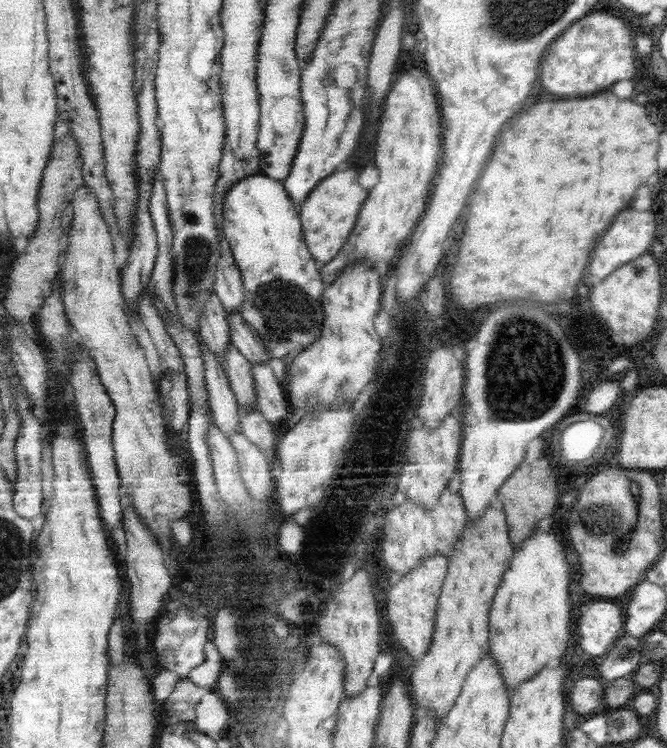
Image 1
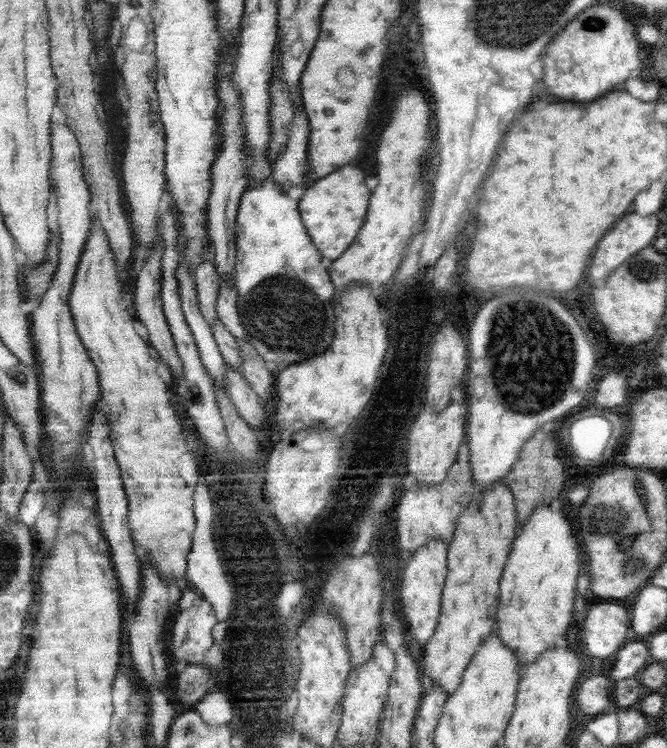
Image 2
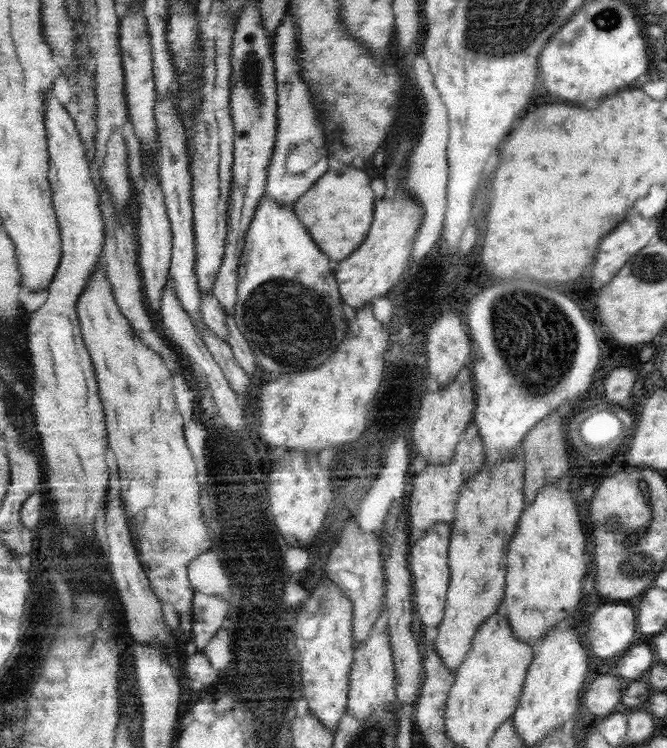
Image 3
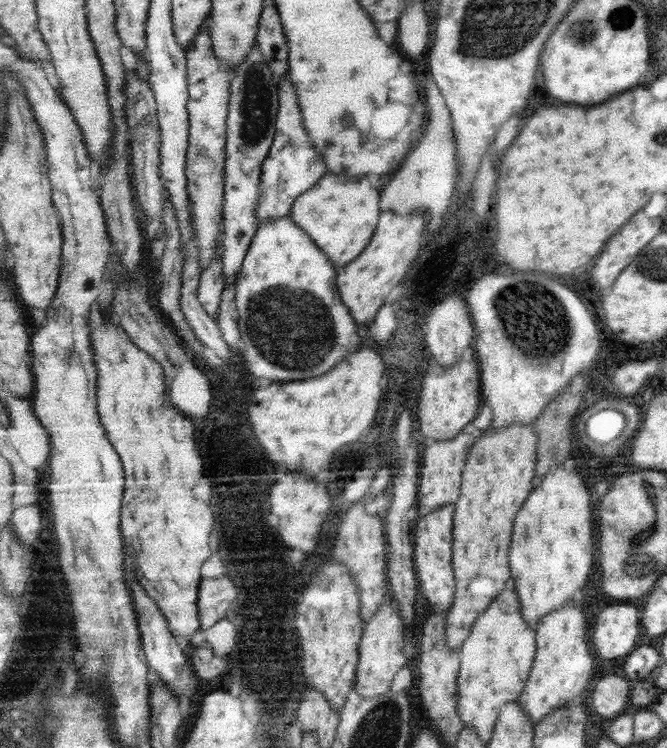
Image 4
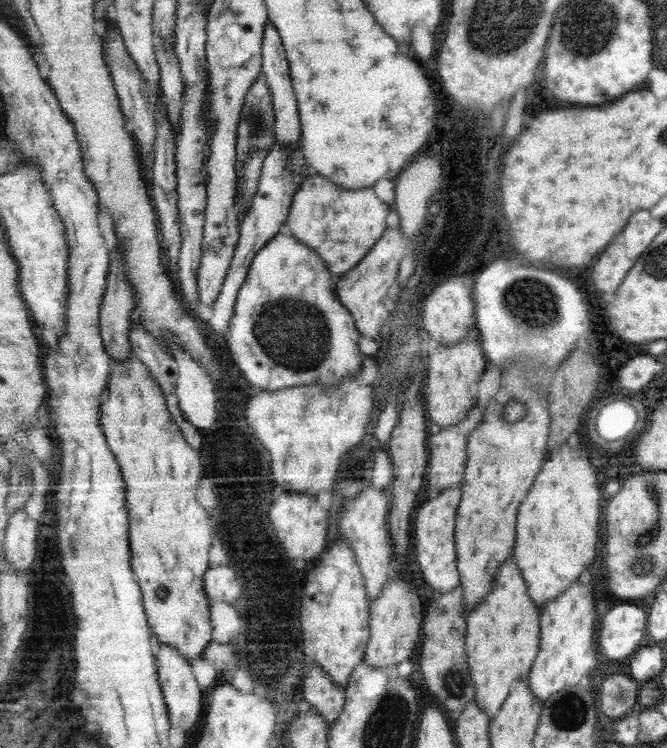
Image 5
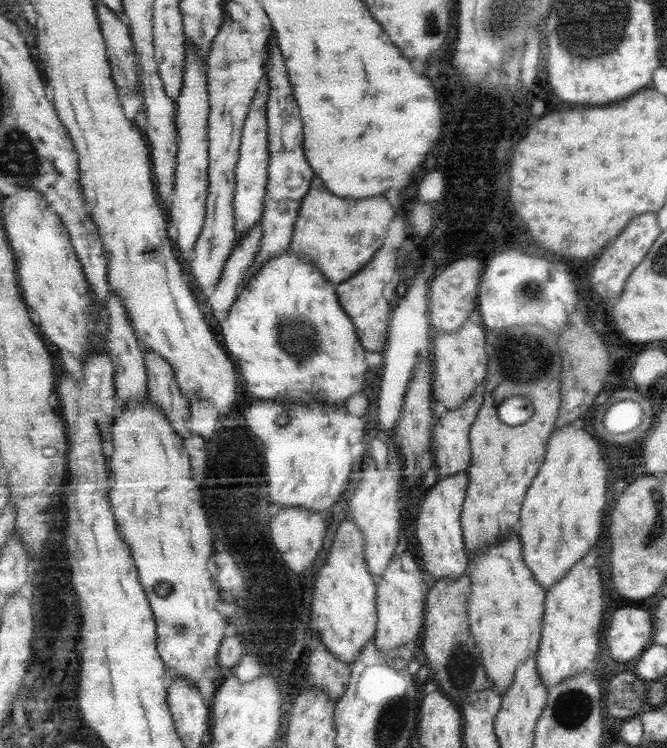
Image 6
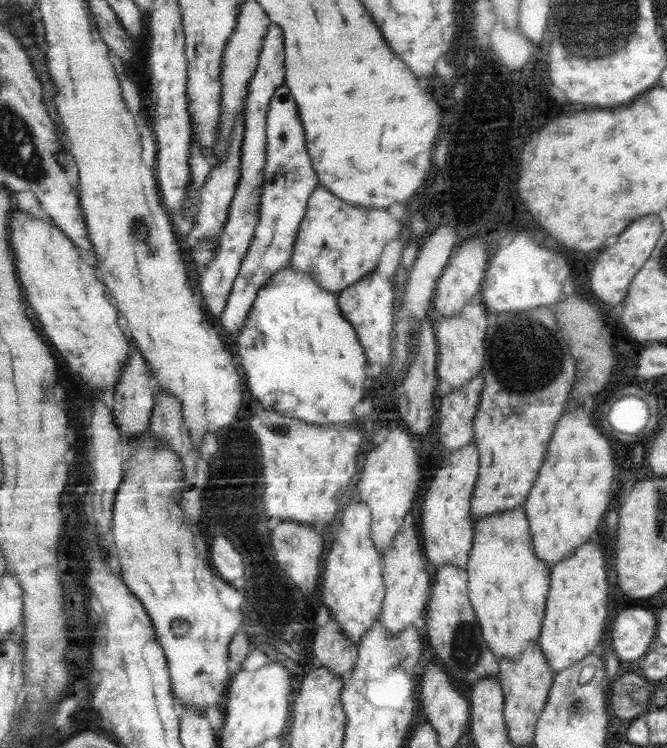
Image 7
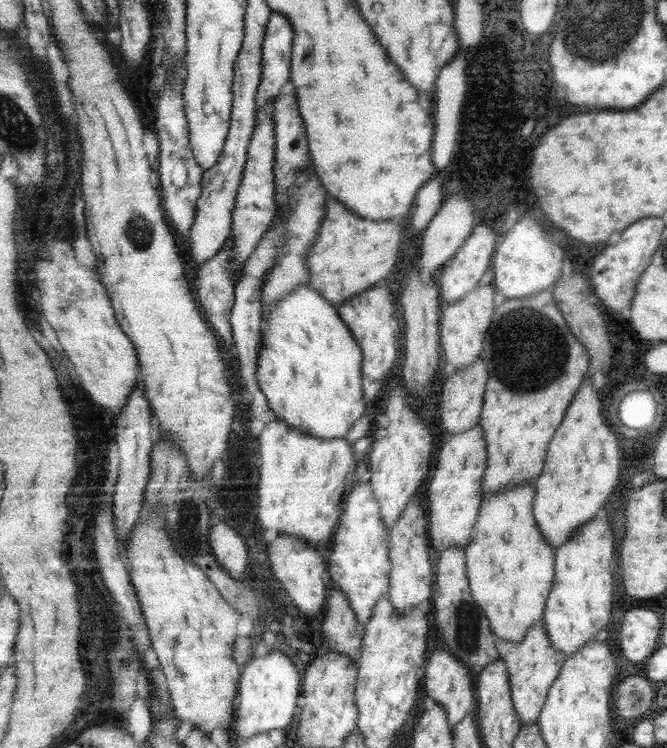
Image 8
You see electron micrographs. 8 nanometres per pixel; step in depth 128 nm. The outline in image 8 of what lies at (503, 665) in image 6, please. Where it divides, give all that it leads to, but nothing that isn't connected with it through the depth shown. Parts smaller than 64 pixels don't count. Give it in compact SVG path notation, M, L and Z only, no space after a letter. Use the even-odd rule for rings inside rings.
M523 483L513 489L483 496L475 533L466 548L466 565L474 599L485 611L497 638L511 642L525 640L529 629L533 629L535 624L543 620L546 614L546 601L554 587L556 577L557 549L551 547L541 533L534 515L535 498L535 483Z

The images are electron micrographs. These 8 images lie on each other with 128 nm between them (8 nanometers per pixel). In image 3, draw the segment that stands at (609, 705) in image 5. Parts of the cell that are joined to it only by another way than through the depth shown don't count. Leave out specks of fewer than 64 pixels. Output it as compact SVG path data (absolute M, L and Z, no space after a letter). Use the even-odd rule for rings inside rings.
M599 676L594 680L584 694L584 702L594 715L607 716L615 712L622 703L622 692L626 680L617 676Z

